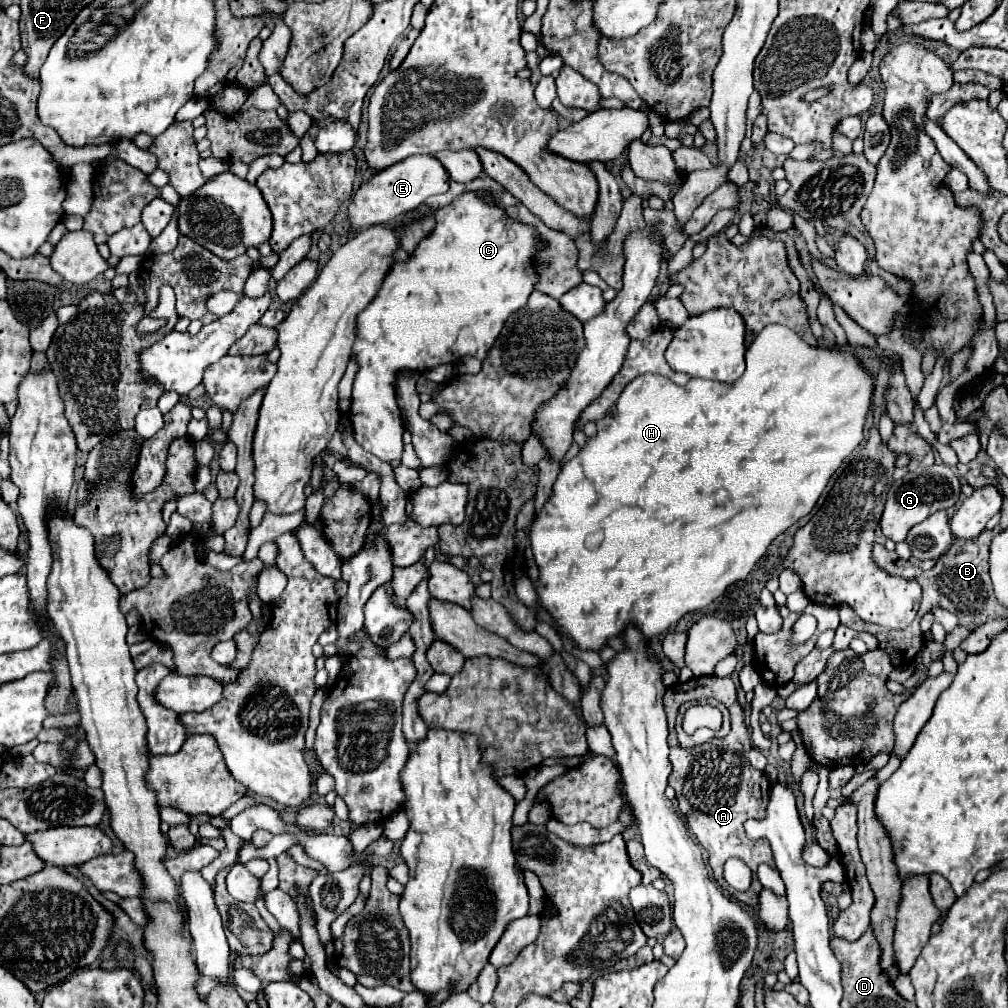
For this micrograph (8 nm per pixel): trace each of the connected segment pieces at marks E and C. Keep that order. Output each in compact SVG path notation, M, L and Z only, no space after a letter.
M410 156L402 162L396 162L394 166L388 166L386 170L374 172L368 180L360 184L348 206L350 226L352 230L364 230L380 222L390 222L400 214L418 208L426 198L446 192L448 184L448 172L434 156Z
M464 192L452 204L436 210L434 232L420 244L408 262L396 262L392 266L376 298L362 310L362 314L358 314L356 342L352 348L358 372L352 388L350 420L354 426L351 427L353 436L366 452L384 462L400 460L402 456L404 424L394 390L394 376L398 370L424 372L438 364L456 362L464 356L476 356L478 360L486 358L506 318L528 302L528 296L538 282L538 276L532 270L532 256L544 246L538 238L540 236L532 226L510 220L502 208L482 202L472 192Z

